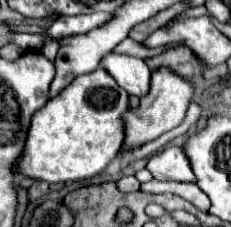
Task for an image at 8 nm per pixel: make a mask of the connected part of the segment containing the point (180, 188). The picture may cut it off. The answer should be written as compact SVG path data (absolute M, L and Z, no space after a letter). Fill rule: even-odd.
M150 181L150 183L142 183L140 189L146 191L146 193L176 193L182 199L196 205L200 211L210 209L208 195L196 183Z

